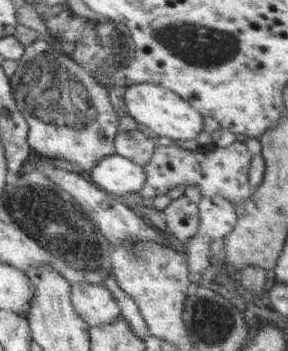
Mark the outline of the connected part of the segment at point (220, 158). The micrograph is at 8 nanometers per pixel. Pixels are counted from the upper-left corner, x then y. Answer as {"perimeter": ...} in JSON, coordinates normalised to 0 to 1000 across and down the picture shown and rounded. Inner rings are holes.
{"perimeter":[[[819,399],[788,419],[736,413],[712,422],[653,427],[604,413],[538,413],[531,444],[497,473],[503,487],[503,524],[479,544],[490,561],[528,573],[545,556],[573,556],[601,533],[646,533],[691,538],[698,567],[771,561],[813,584],[865,567],[878,536],[861,519],[861,493],[872,476],[875,442],[858,413]]]}

